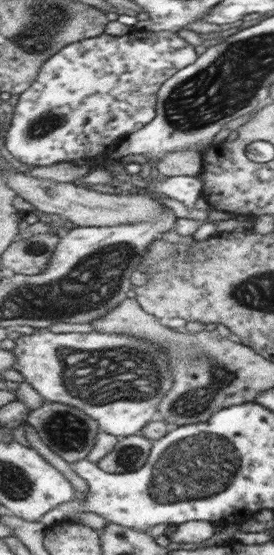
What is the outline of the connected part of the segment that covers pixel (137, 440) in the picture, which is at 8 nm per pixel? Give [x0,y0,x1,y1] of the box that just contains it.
[97,433,153,472]

